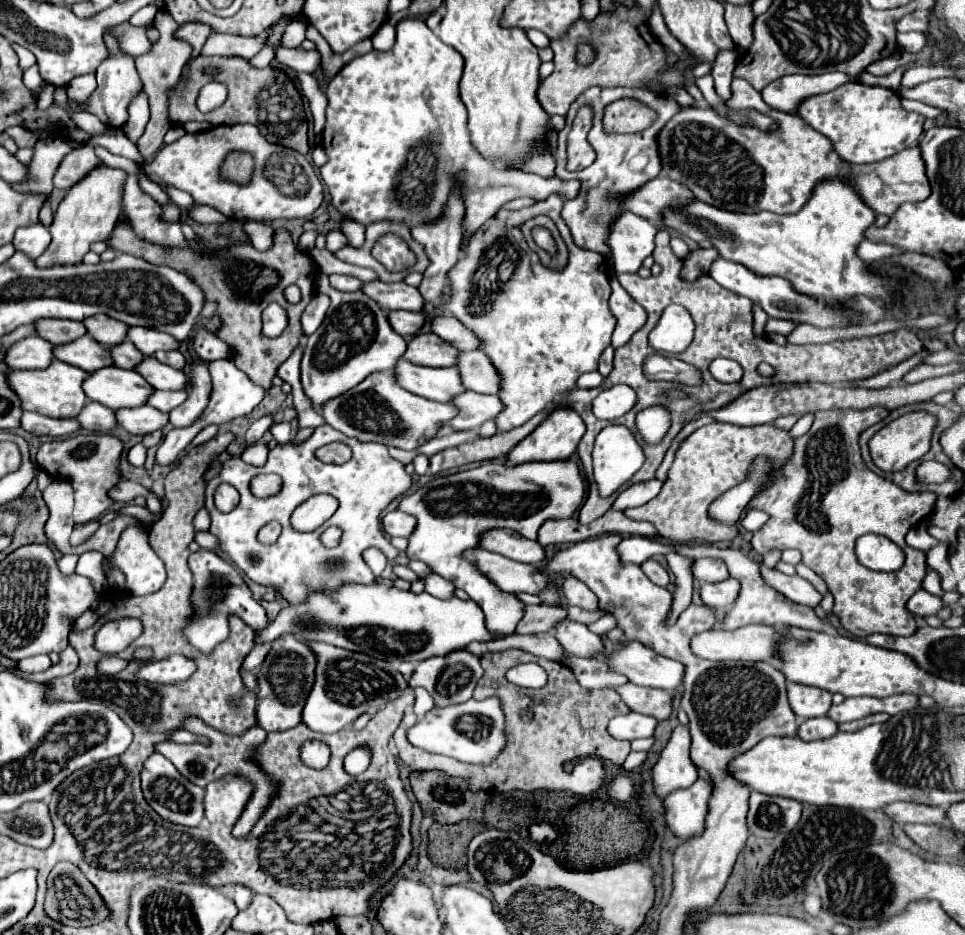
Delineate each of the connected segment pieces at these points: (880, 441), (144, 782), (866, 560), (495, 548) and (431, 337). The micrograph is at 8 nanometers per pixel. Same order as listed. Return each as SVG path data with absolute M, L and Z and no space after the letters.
M911 412L893 420L871 438L871 456L875 466L885 472L903 470L911 460L921 458L929 450L933 428L935 428L935 416L927 412Z
M153 754L145 760L143 772L141 772L141 788L143 788L145 800L149 802L149 806L163 820L181 824L181 826L199 826L201 824L205 790L201 786L189 782L185 776L181 776L179 770L163 754Z
M879 534L861 536L857 540L857 556L863 566L879 572L899 570L905 562L903 550Z
M491 530L491 534L483 534L483 548L525 564L541 564L545 560L545 550L539 542L519 538L519 534L511 534L511 530Z
M423 332L409 340L407 352L403 358L407 358L413 364L419 364L419 366L447 368L447 366L457 364L459 350L453 344L441 340L437 334Z

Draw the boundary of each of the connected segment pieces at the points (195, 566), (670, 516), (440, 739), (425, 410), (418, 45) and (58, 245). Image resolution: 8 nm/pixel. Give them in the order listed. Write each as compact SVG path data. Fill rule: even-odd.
M197 550L189 556L189 568L191 568L193 580L195 580L193 598L191 598L193 606L195 606L195 618L187 626L185 636L189 638L189 642L195 648L199 648L207 654L209 650L213 650L219 642L223 642L229 636L227 614L237 614L255 632L263 630L269 624L265 608L253 598L241 572L235 566L231 566L229 562L225 562L223 558L219 558L217 554L209 552L209 550Z
M709 424L699 430L695 430L683 446L677 450L675 462L669 470L669 478L663 486L663 490L647 504L629 508L625 514L633 520L647 520L651 522L659 536L671 542L687 542L691 538L699 538L705 542L717 542L717 540L731 540L737 536L739 528L737 524L719 524L709 516L711 502L725 494L729 488L745 482L749 478L749 468L757 456L765 456L771 460L773 468L767 476L767 480L759 486L759 490L765 490L765 486L777 478L779 468L791 458L793 454L793 440L789 438L789 432L779 430L771 424L763 426L735 426L735 424Z
M497 696L485 698L481 702L467 700L463 704L435 708L427 712L425 718L409 728L407 738L411 740L411 744L433 754L443 754L469 764L491 764L507 744L505 714Z
M375 372L359 382L353 390L347 390L347 394L331 398L325 418L329 426L349 438L357 438L361 442L379 442L387 448L415 450L427 440L435 438L443 424L455 418L457 412L459 408L453 404L433 402L407 392L397 384L393 372Z
M405 18L397 24L397 42L391 50L371 50L369 54L357 56L331 78L325 92L329 106L322 132L322 146L329 156L329 162L321 168L321 178L329 188L333 206L345 218L351 218L363 226L373 222L399 222L409 228L433 224L443 216L447 198L459 184L463 188L465 202L465 240L461 242L461 252L465 254L471 236L511 198L531 196L535 200L543 200L553 192L561 198L573 198L579 194L579 182L575 180L563 182L559 178L541 178L537 174L495 168L473 148L467 130L467 112L459 98L461 74L461 54L439 42L423 20Z
M99 166L93 170L91 176L87 176L83 182L75 184L65 196L65 200L59 204L53 224L49 226L51 232L51 244L49 248L35 260L37 268L49 268L55 264L81 264L83 256L89 252L89 246L99 240L107 240L117 224L117 218L121 214L121 198L123 198L123 182L127 178L127 172L113 170Z

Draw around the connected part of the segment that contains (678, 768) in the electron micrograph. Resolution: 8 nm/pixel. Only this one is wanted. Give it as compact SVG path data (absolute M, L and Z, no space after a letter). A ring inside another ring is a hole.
M677 726L657 764L653 766L653 786L659 798L665 798L671 790L687 788L697 780L697 768L689 758L689 748L689 728Z

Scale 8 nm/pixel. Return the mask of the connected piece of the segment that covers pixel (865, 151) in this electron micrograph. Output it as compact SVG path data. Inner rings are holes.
M847 82L831 92L805 98L797 106L797 116L801 116L813 130L825 134L841 160L849 164L871 164L885 160L917 144L925 118L921 114L907 112L901 106L899 94L895 90L877 88L879 86Z

